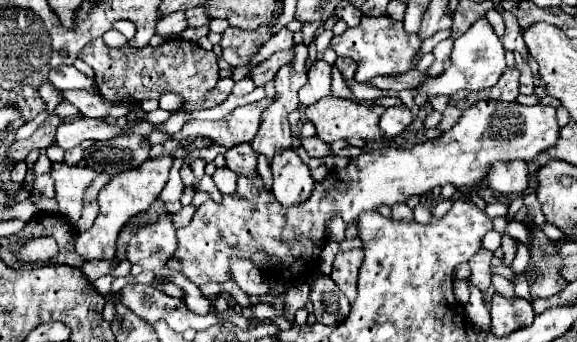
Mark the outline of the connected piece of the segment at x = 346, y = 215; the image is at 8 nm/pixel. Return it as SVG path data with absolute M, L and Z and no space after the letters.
M479 100L473 106L469 106L461 114L457 124L451 130L443 132L441 138L425 140L423 144L413 144L409 148L389 146L389 148L375 148L375 150L363 152L361 156L351 160L345 168L333 170L321 182L315 182L315 188L313 188L311 196L305 202L295 204L291 208L285 208L283 204L277 202L273 192L265 188L259 174L255 174L255 176L239 174L235 194L225 194L221 202L207 200L205 204L201 204L197 208L193 220L185 228L177 230L179 246L177 246L173 256L181 262L181 272L191 282L195 282L197 286L203 286L203 284L209 284L209 282L223 284L223 282L233 280L231 264L229 264L231 256L251 260L253 254L257 254L257 252L267 252L269 256L277 258L275 262L269 262L265 266L255 266L265 276L279 274L279 278L283 278L283 280L299 280L299 278L309 276L311 270L317 266L317 260L319 260L319 256L325 248L327 228L329 228L329 222L331 222L333 216L341 216L345 224L353 224L367 210L377 210L381 204L393 208L395 204L407 202L415 194L417 196L429 194L437 186L451 184L457 190L473 188L483 180L487 168L493 162L497 162L497 160L505 160L505 162L525 160L525 162L529 162L535 156L539 156L541 152L545 152L549 146L553 146L557 140L559 140L559 124L557 124L555 108L541 106L541 104L519 106L515 102Z

